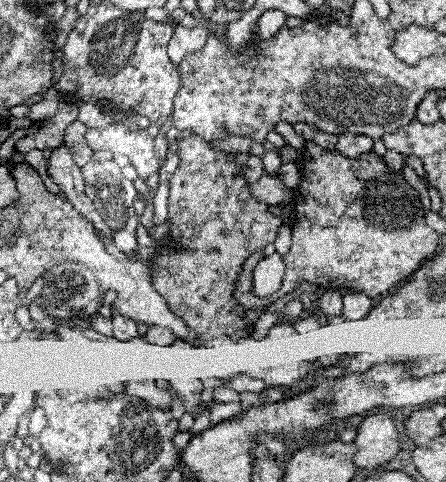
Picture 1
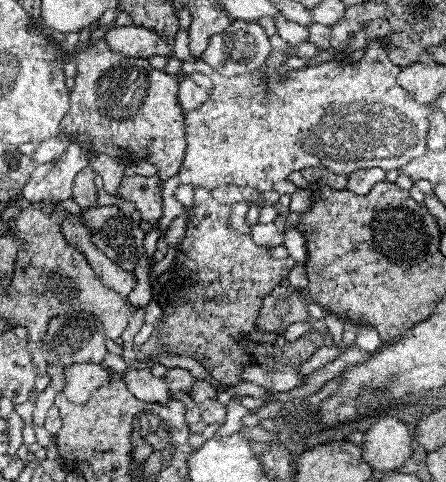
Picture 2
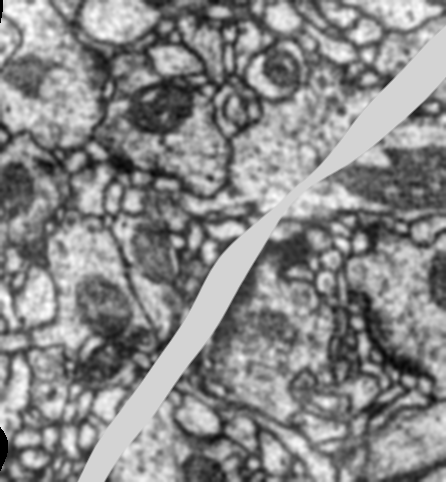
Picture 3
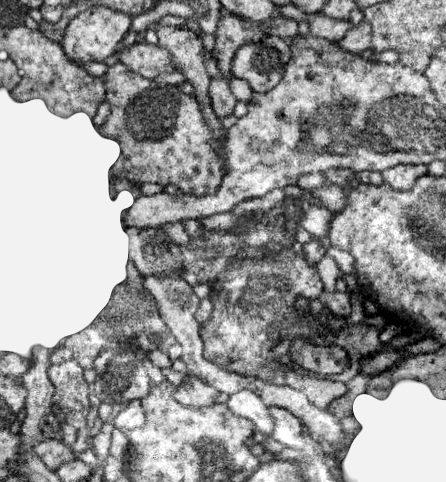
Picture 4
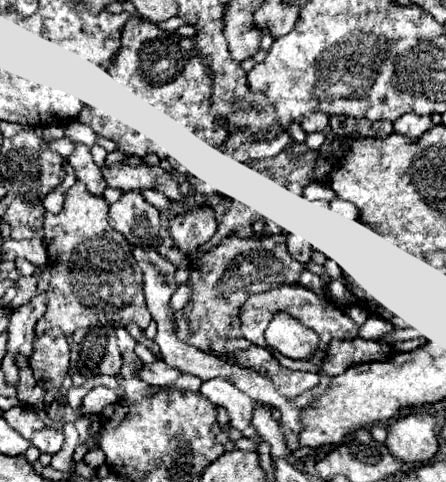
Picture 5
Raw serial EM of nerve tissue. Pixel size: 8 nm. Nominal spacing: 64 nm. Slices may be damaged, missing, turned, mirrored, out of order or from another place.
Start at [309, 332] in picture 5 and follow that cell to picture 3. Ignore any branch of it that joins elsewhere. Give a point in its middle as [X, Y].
[329, 403]

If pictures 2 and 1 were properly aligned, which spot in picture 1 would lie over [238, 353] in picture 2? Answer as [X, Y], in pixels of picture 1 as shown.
[225, 322]

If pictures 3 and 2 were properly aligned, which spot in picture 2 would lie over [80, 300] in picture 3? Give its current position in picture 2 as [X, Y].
[40, 281]

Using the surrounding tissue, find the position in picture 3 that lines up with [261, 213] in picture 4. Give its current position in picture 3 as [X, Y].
[276, 239]

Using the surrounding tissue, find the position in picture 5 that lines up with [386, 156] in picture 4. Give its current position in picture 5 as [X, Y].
[401, 105]

